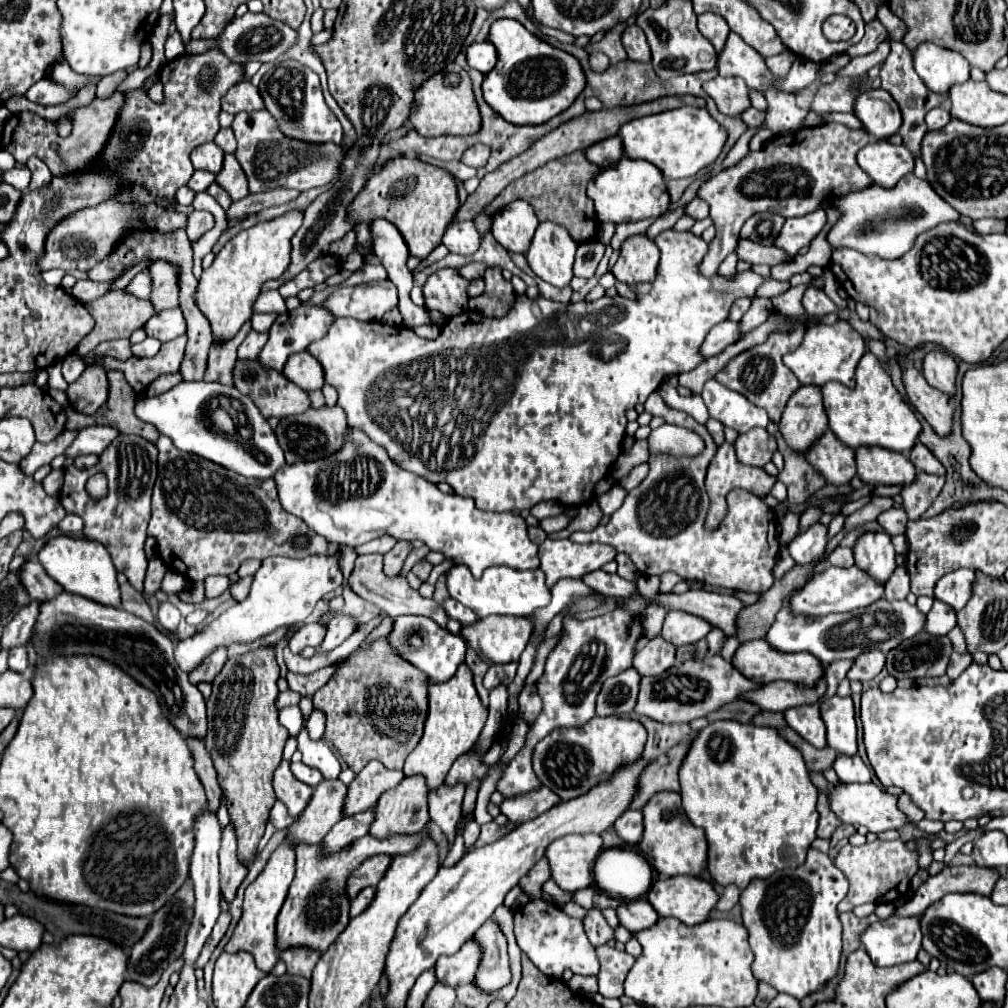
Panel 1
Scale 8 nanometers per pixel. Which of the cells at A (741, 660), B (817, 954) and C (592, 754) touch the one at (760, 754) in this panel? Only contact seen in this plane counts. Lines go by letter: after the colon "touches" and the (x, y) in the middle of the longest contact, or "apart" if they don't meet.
A: apart
B: touches (779, 870)
C: apart

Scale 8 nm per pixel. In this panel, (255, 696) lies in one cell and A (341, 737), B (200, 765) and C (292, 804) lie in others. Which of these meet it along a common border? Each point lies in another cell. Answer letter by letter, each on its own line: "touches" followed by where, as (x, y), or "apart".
A: apart
B: touches (213, 766)
C: touches (272, 781)

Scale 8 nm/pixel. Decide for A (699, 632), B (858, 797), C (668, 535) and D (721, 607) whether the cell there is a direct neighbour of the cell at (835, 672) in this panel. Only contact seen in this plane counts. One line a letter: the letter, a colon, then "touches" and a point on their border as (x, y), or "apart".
A: apart
B: apart
C: apart
D: apart

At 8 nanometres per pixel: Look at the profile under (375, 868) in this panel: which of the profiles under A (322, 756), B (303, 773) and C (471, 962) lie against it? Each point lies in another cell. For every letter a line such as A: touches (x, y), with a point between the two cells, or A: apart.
A: apart
B: apart
C: apart

